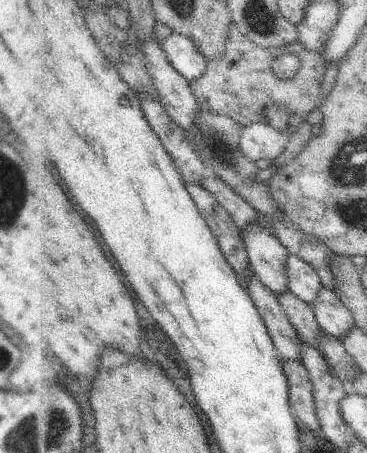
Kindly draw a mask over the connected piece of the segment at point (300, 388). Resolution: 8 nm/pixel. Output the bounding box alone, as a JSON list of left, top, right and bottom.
[284,360,322,432]

